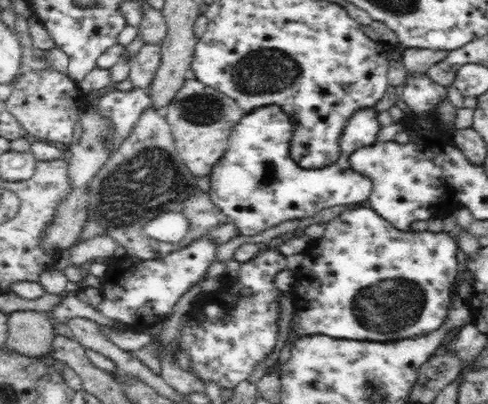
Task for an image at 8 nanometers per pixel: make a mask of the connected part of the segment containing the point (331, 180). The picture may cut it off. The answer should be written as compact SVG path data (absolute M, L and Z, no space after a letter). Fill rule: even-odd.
M266 105L245 113L236 126L232 127L229 138L230 147L227 154L220 158L209 174L210 190L208 197L226 216L229 216L237 226L239 234L252 236L262 230L274 228L286 220L314 216L323 208L330 206L357 206L364 200L369 200L372 192L372 181L356 172L349 163L349 157L359 149L373 146L377 143L376 134L380 132L378 111L374 107L364 107L356 110L347 120L339 138L340 156L330 166L317 169L302 168L291 156L292 132L296 128L296 119L282 111L278 105Z

